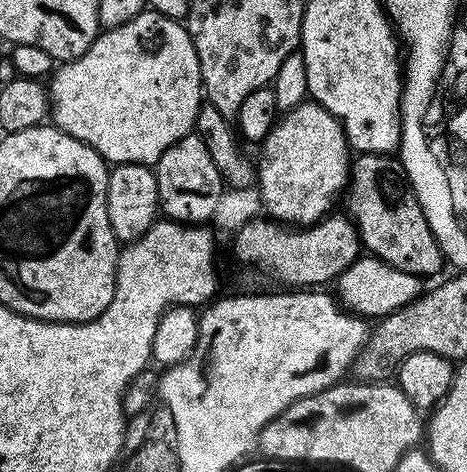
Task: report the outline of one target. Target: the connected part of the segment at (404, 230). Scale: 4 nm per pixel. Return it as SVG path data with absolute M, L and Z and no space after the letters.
M386 153L358 154L351 162L345 201L346 197L346 212L358 228L362 248L370 256L380 257L406 273L418 273L424 279L430 279L445 265L437 239L407 183L402 161Z

